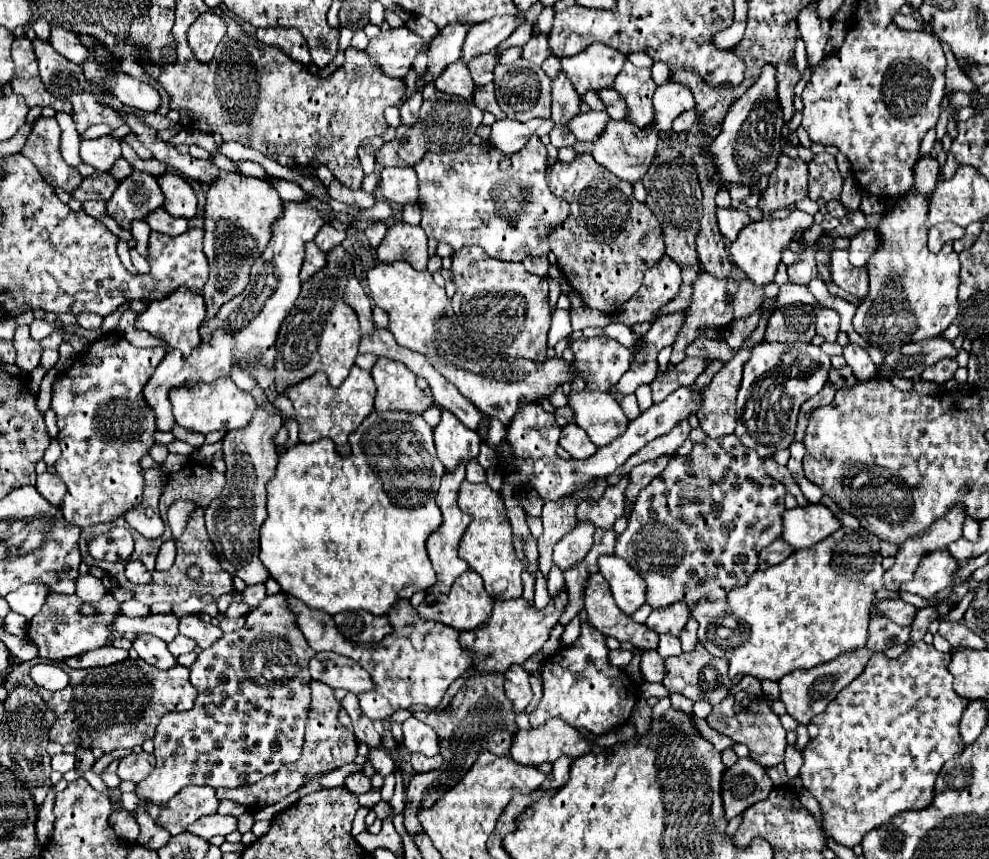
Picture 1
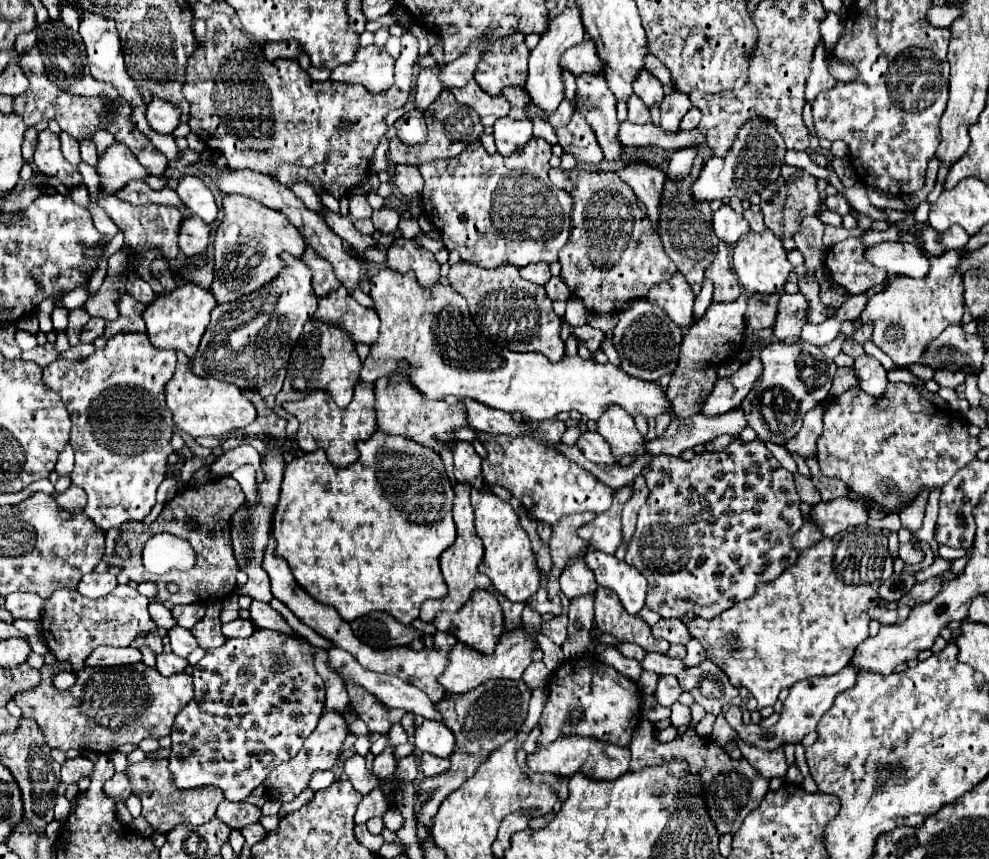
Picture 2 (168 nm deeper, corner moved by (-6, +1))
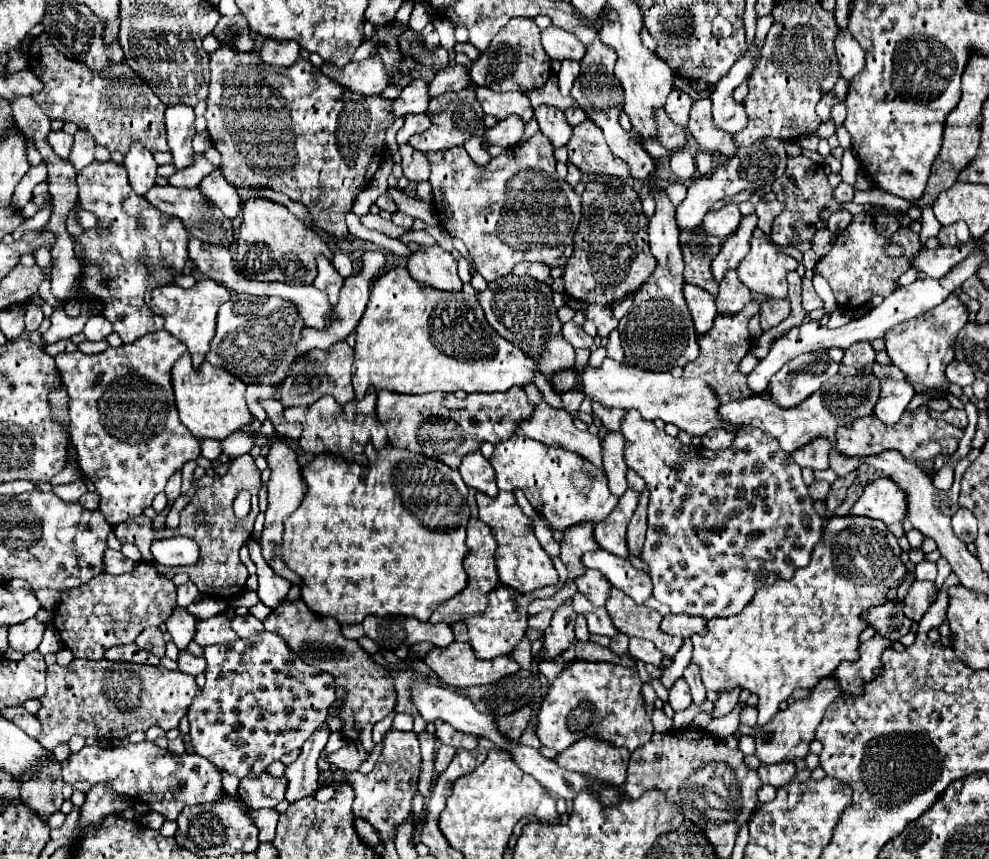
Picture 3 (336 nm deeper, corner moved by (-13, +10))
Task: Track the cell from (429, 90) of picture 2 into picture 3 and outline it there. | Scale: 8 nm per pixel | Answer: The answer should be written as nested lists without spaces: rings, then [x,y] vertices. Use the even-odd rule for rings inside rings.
[[[413,79],[407,87],[403,87],[401,95],[393,101],[395,115],[407,113],[425,113],[429,105],[429,81]]]

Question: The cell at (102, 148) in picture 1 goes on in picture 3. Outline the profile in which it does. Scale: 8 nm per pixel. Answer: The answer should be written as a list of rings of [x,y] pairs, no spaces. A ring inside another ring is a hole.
[[[133,143],[129,147],[129,151],[125,153],[123,167],[127,171],[129,185],[137,195],[145,195],[145,191],[149,191],[149,187],[155,183],[157,163],[149,149],[141,147],[141,143]]]

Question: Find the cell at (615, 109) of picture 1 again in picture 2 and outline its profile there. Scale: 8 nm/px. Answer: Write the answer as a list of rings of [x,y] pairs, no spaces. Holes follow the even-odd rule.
[[[632,94],[630,100],[628,100],[628,122],[632,122],[632,124],[652,124],[650,110],[646,108],[646,104],[642,104],[642,100],[638,100],[636,94]]]

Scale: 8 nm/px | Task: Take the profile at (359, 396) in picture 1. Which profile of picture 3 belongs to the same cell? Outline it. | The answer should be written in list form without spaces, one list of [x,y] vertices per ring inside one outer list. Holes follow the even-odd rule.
[[[371,387],[367,395],[361,401],[349,401],[345,405],[339,405],[333,397],[321,397],[311,405],[301,405],[301,407],[287,407],[285,409],[285,419],[287,421],[297,421],[303,425],[303,435],[299,439],[299,447],[305,453],[319,455],[319,453],[339,453],[347,463],[357,461],[357,457],[363,453],[365,445],[371,441],[377,449],[387,445],[387,431],[381,427],[377,413],[375,413],[375,401],[377,401],[377,391]]]

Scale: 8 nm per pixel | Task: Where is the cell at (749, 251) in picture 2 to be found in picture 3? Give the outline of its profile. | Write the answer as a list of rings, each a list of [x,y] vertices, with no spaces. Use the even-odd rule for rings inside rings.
[[[763,235],[751,239],[751,249],[737,267],[737,273],[751,291],[773,299],[785,299],[785,275],[789,271],[795,271],[797,267],[796,259],[785,255],[783,249],[775,245],[769,235]]]

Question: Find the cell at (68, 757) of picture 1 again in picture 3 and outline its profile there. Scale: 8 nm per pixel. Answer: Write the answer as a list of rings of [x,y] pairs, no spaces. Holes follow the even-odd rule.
[[[151,741],[111,749],[103,749],[99,745],[85,745],[81,751],[71,753],[61,765],[63,781],[71,783],[73,789],[87,793],[95,783],[107,781],[117,793],[125,793],[135,801],[147,803],[153,811],[161,813],[169,821],[175,821],[181,809],[187,805],[219,803],[223,797],[221,773],[215,767],[209,767],[205,759],[191,753],[173,755]]]

